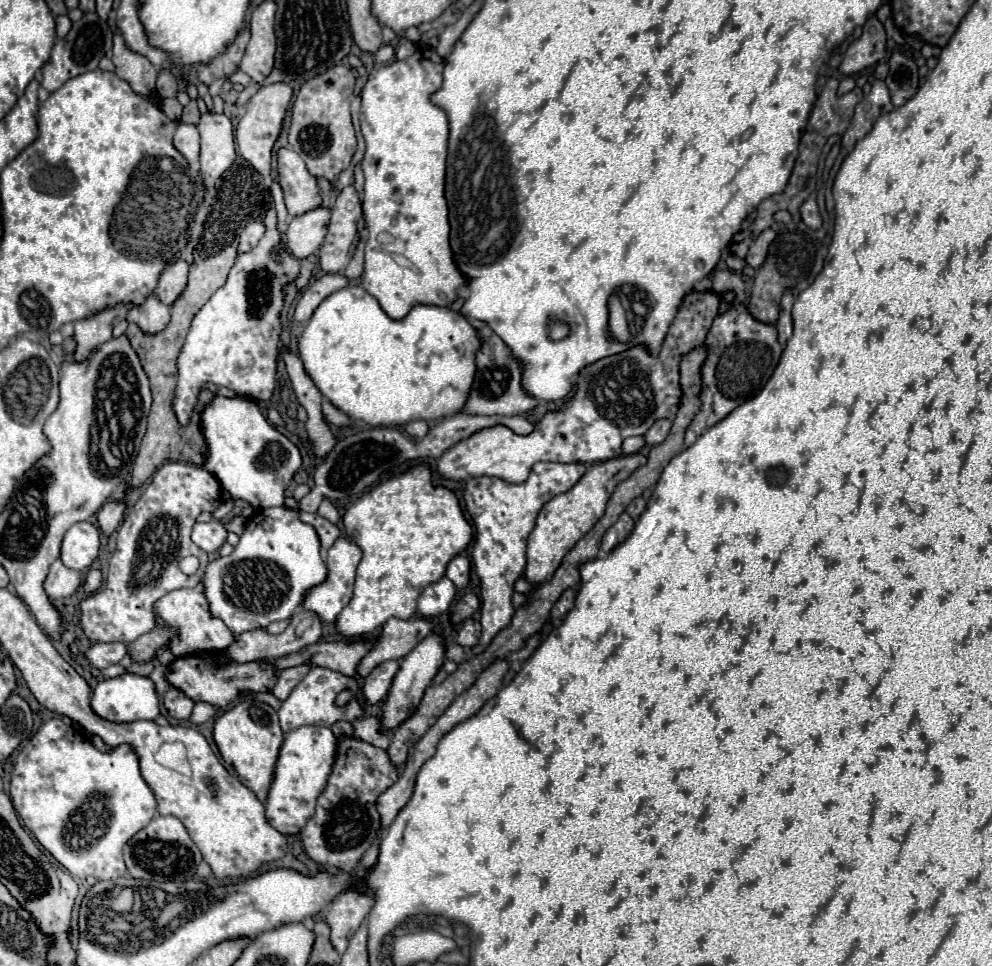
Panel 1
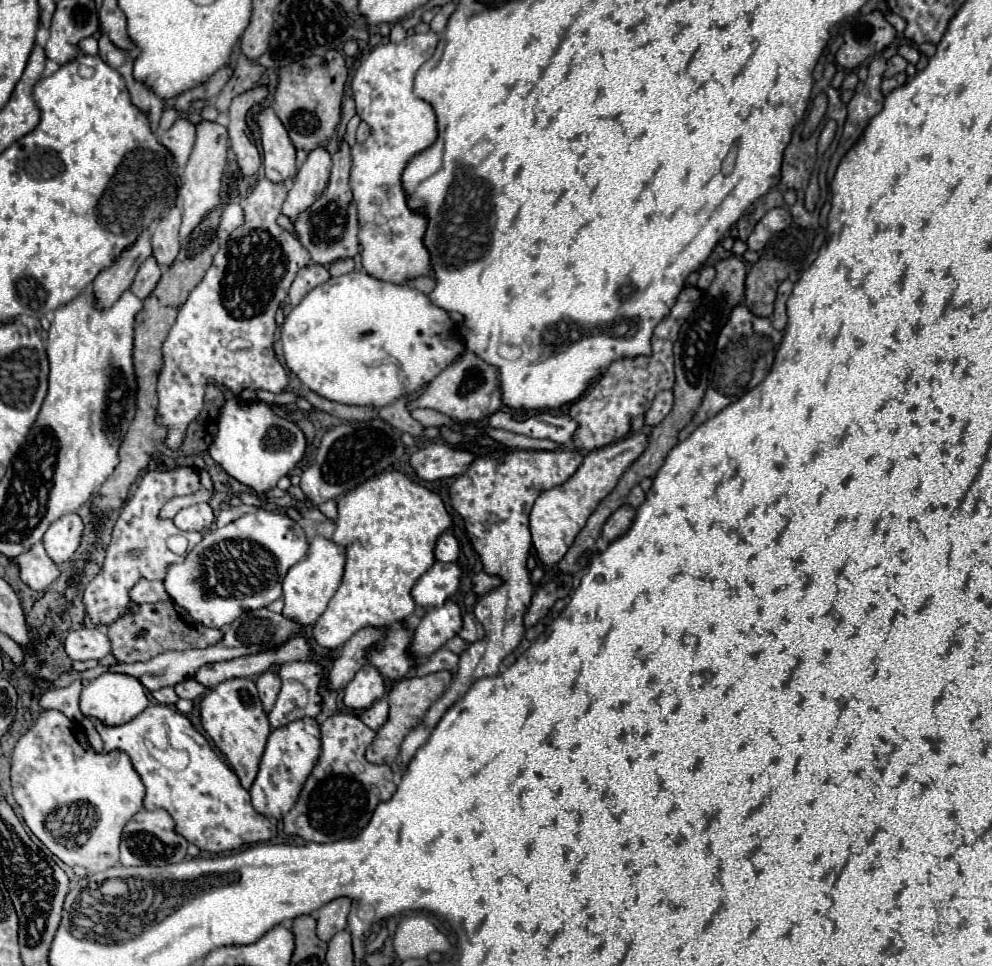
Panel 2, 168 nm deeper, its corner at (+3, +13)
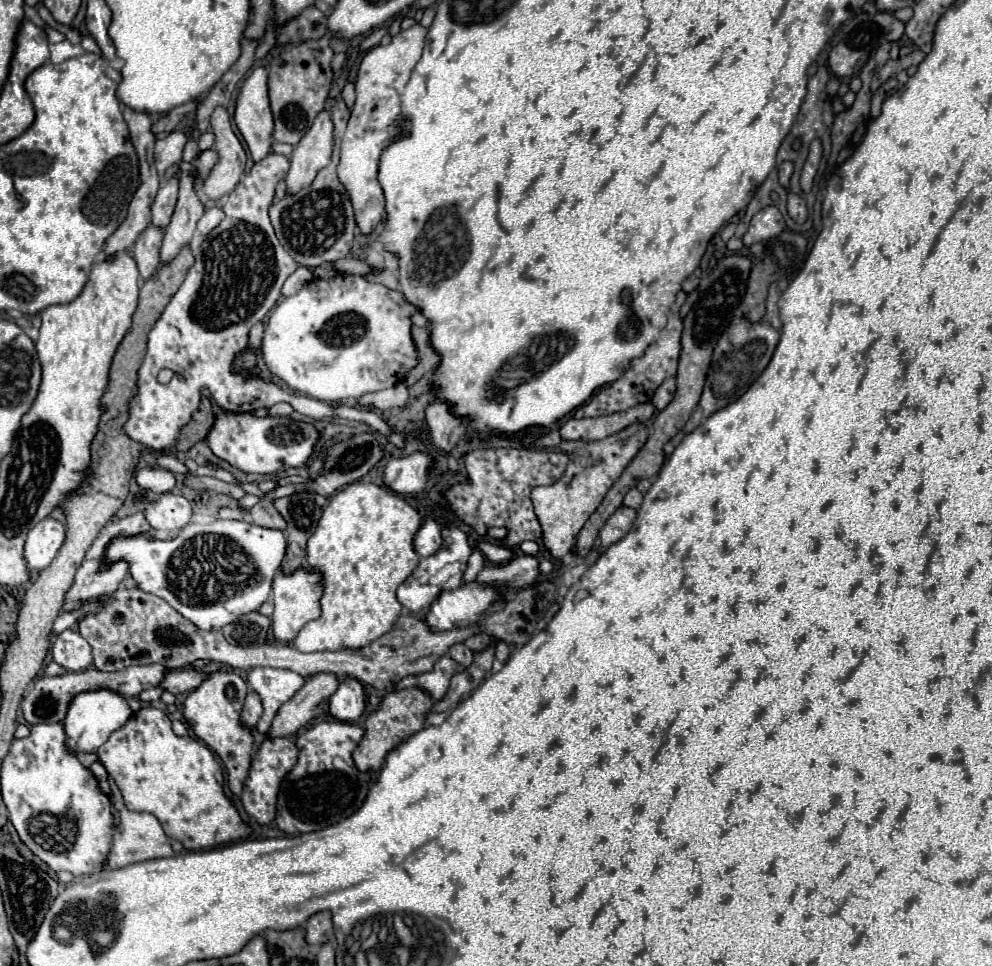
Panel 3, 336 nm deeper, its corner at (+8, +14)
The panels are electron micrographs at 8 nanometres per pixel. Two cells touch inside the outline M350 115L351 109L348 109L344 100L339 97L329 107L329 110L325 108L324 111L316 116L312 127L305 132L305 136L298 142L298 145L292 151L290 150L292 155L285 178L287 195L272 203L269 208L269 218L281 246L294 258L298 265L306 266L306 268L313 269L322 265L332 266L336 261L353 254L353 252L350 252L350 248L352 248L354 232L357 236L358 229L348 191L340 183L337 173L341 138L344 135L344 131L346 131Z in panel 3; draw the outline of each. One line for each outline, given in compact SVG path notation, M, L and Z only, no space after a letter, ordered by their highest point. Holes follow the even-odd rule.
M339 97L329 110L333 122L334 141L331 162L318 172L311 186L303 188L294 196L281 197L269 208L269 218L281 246L298 265L311 269L322 265L332 266L336 261L352 256L353 252L350 252L350 248L352 248L354 232L356 236L358 234L348 191L340 183L337 173L341 138L346 131L351 109L348 109L344 100Z
M325 108L298 145L290 150L292 155L285 178L287 196L299 194L300 190L311 186L318 172L331 162L333 145L333 122L330 110Z

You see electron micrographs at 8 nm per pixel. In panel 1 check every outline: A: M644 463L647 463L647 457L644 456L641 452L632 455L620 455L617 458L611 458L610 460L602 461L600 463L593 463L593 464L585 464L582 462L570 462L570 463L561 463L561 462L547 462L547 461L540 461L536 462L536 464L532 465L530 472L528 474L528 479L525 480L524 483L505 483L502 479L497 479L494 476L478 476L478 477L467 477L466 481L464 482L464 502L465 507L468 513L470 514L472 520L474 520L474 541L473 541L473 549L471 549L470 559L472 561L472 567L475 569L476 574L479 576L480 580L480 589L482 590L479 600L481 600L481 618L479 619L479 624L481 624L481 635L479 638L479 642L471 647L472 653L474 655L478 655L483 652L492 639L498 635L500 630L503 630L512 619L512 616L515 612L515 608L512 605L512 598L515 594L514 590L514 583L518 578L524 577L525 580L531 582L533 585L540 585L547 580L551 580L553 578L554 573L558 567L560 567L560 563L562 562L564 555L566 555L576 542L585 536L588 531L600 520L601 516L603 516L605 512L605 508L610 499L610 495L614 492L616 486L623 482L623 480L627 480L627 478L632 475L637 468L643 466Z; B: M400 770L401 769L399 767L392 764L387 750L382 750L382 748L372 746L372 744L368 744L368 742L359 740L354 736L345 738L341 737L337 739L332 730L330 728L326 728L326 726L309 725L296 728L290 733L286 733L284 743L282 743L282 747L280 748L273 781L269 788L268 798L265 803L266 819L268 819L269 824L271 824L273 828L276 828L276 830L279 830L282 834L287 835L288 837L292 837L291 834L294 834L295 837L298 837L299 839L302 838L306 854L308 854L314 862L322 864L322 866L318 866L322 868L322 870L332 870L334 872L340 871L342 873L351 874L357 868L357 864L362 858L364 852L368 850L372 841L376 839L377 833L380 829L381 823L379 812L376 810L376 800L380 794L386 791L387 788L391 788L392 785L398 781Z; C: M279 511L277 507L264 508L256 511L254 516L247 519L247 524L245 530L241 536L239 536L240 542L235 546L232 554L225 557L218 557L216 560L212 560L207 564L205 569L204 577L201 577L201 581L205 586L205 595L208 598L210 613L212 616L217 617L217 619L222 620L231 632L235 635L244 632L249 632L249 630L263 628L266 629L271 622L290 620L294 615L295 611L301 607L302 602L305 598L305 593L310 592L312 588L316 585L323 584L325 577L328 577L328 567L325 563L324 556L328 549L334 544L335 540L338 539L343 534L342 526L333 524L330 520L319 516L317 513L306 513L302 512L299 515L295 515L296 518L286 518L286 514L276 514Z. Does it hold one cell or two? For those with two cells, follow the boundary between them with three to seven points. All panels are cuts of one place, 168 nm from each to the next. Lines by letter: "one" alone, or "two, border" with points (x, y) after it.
A: two, border (588, 464), (583, 474), (566, 491), (554, 495), (537, 514), (526, 540), (523, 576)
B: two, border (337, 739), (336, 752), (327, 781), (316, 800), (312, 815), (300, 829), (298, 836)
C: two, border (299, 514), (304, 521), (315, 529), (320, 548), (324, 552)

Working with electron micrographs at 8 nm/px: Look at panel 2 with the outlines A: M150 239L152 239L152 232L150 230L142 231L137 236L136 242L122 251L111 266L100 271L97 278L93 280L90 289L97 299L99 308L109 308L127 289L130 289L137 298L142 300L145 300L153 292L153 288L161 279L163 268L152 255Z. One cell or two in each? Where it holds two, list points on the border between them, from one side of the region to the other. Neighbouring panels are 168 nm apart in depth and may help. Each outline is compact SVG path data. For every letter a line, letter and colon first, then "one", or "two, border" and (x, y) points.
A: two, border (151, 255), (137, 268), (130, 288)

